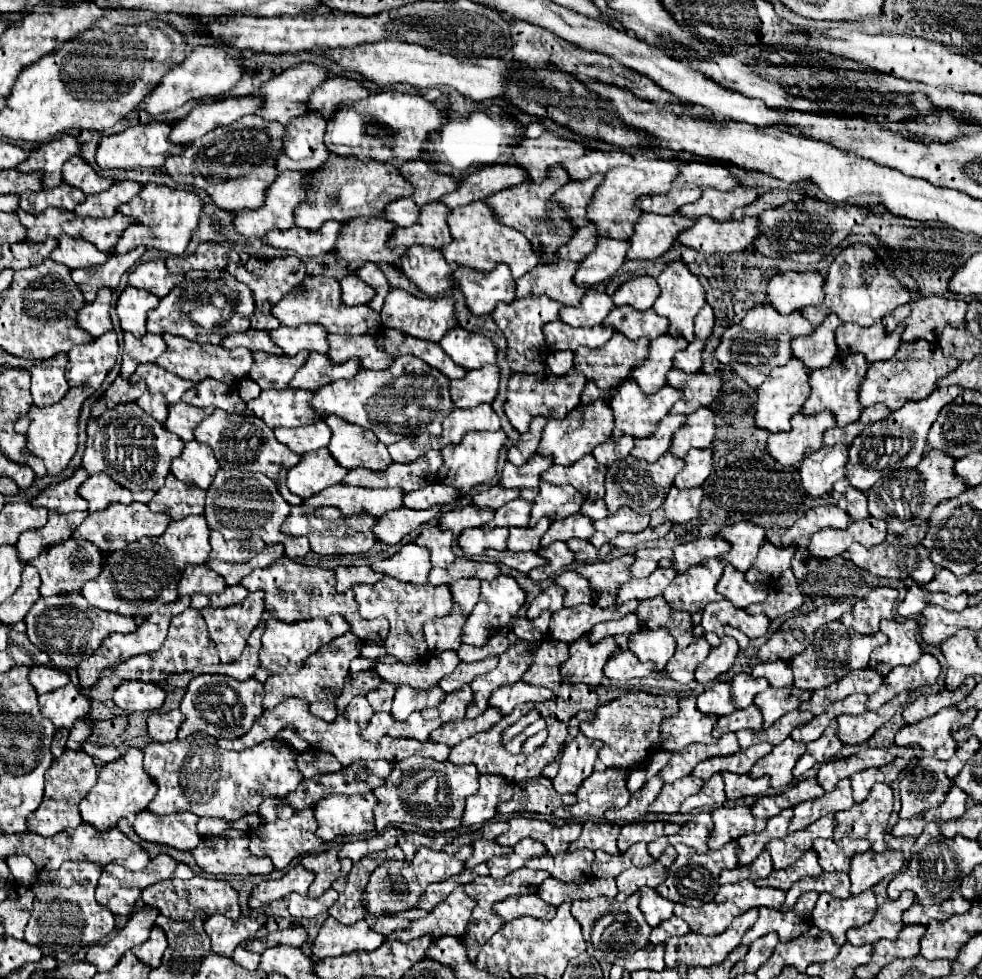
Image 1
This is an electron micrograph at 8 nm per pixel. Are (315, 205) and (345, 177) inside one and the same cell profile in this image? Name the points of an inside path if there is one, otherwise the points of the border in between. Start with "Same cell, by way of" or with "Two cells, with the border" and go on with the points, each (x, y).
Same cell, by way of (326, 187)

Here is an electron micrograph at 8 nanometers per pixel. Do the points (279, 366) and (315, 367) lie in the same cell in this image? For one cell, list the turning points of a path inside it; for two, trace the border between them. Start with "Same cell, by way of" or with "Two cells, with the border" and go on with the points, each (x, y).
Two cells, with the border (289, 388), (291, 379), (305, 365), (310, 352)

